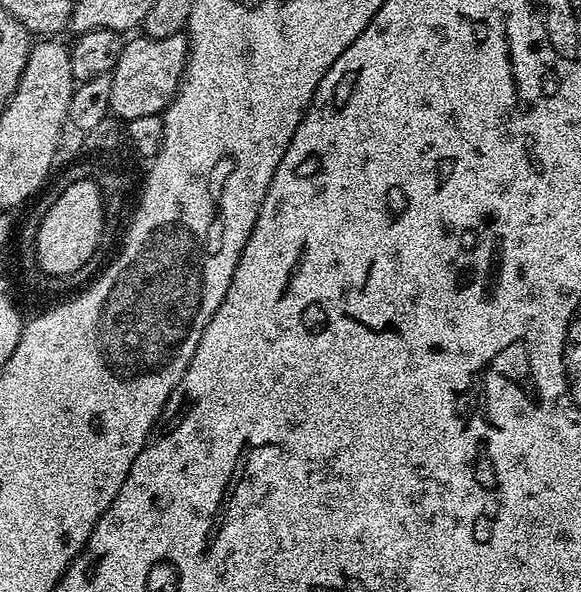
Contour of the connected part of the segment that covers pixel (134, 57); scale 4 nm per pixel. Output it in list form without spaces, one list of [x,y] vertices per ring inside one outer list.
[[[183,33],[169,35],[169,39],[153,39],[146,35],[135,35],[126,42],[121,51],[121,59],[117,59],[117,67],[110,74],[113,83],[113,95],[109,98],[111,113],[119,116],[123,123],[128,123],[141,116],[160,115],[167,108],[169,102],[175,98],[179,89],[179,80],[183,77],[183,69],[187,66],[187,46],[189,44]]]

